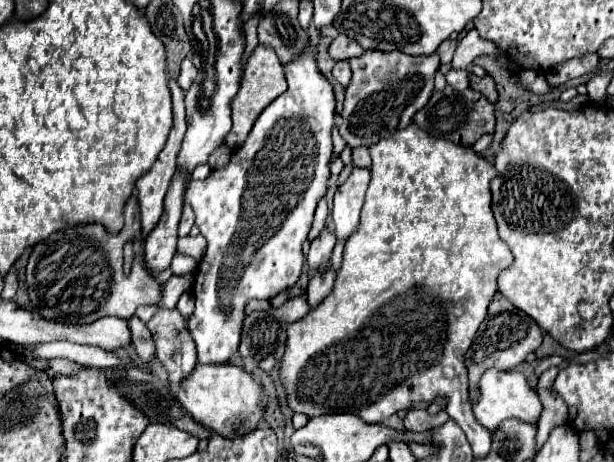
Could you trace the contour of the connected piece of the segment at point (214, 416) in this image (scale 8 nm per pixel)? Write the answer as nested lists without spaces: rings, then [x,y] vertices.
[[[197,364],[195,370],[177,386],[177,400],[193,416],[195,422],[199,422],[211,432],[221,434],[223,438],[233,438],[251,432],[261,422],[263,418],[263,410],[259,408],[261,392],[263,388],[253,380],[253,376],[239,366]]]

